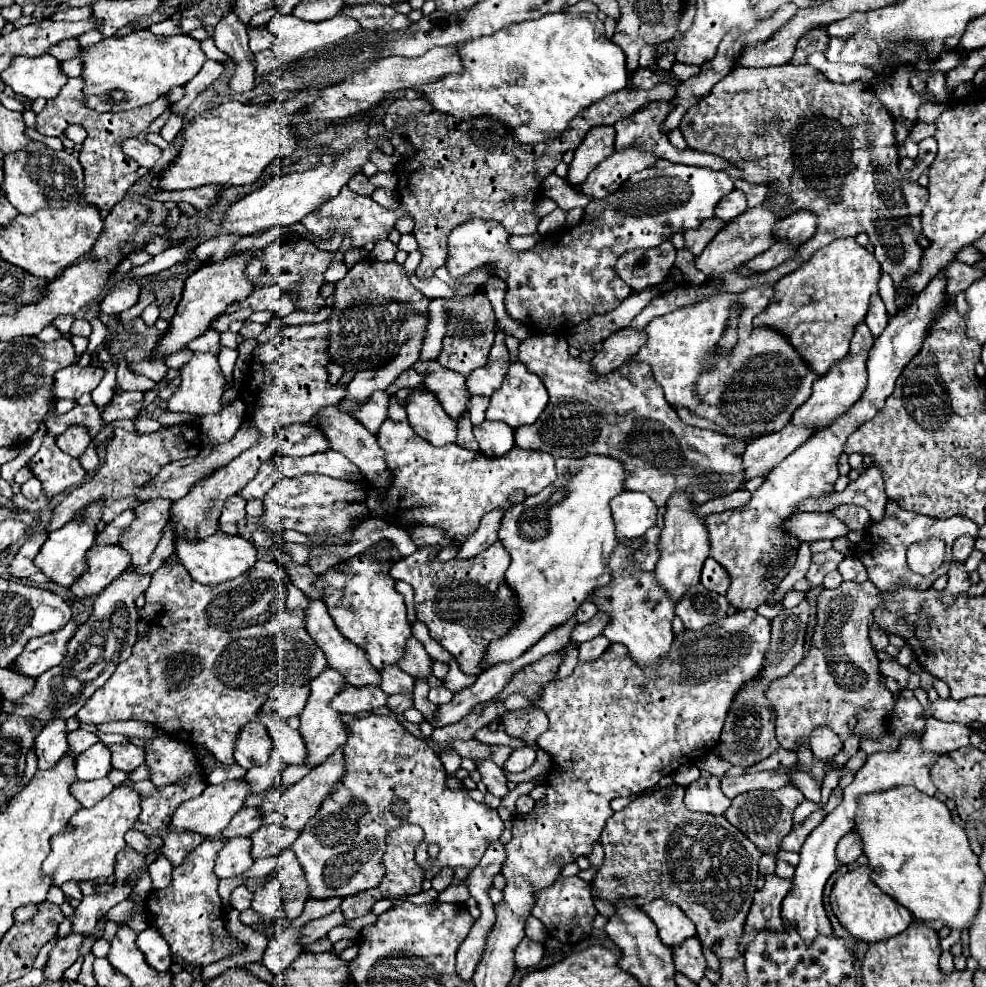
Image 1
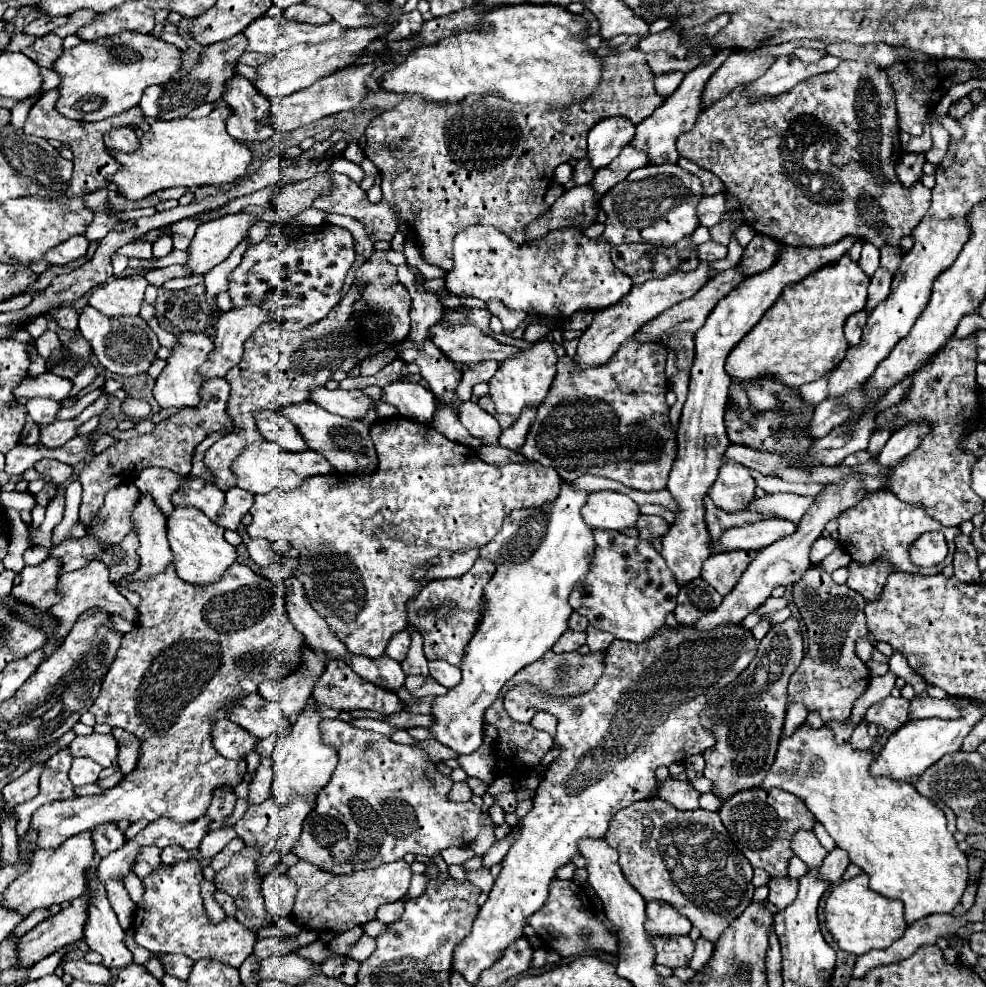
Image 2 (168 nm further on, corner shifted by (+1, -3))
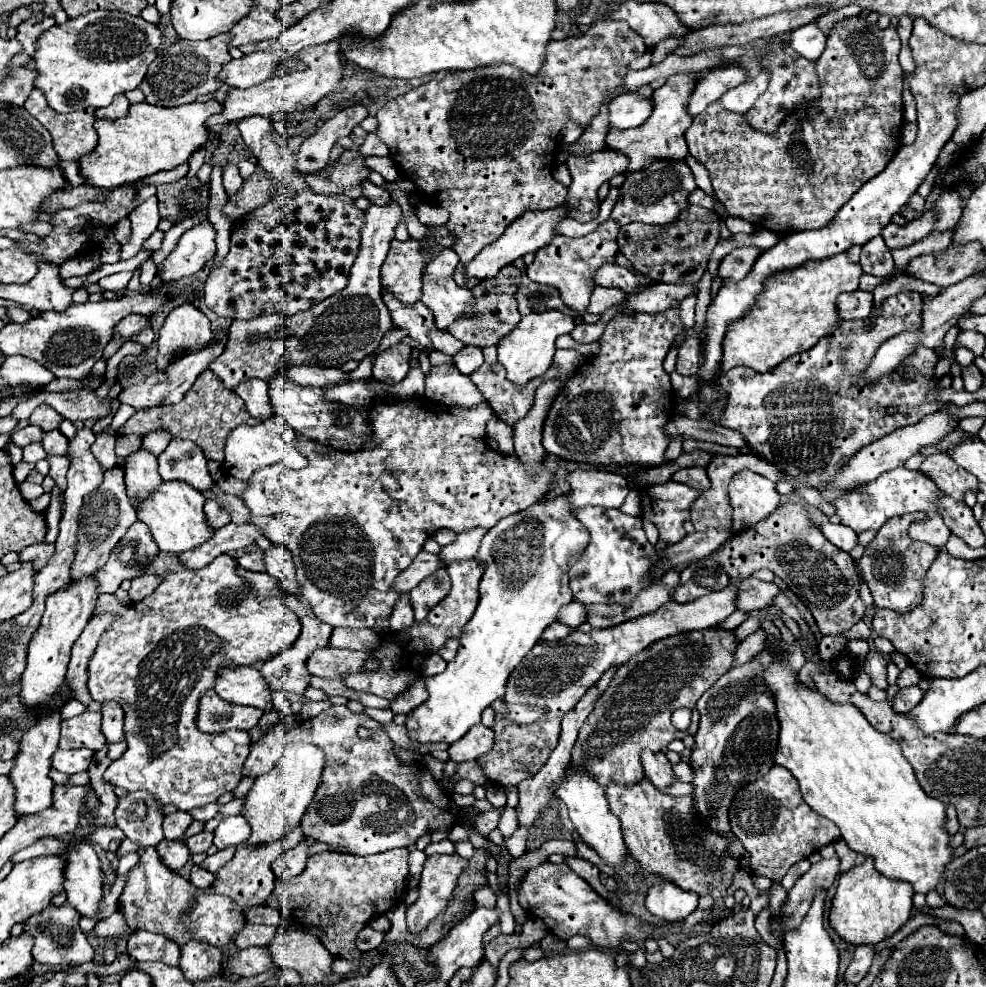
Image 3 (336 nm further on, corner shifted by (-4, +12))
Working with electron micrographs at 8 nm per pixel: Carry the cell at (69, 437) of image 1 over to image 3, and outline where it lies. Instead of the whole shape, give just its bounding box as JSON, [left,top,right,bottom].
[31,404,65,430]

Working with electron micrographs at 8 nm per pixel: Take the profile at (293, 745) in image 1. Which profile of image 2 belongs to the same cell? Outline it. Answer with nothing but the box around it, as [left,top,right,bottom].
[228,693,290,739]

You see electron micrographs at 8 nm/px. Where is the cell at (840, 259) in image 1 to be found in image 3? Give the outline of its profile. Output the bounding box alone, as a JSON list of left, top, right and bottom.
[721,252,863,372]

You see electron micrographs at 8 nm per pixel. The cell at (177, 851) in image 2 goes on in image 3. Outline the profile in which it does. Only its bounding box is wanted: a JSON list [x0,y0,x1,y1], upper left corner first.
[155,840,189,870]

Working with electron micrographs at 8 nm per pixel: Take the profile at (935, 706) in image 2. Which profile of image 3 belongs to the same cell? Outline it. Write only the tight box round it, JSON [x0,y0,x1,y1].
[893,686,925,714]

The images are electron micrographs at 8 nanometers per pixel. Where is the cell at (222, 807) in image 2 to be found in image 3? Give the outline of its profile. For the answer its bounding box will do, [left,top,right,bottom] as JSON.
[189,802,219,822]

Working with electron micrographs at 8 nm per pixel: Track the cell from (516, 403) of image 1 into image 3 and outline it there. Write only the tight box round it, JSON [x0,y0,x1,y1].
[497,310,575,386]

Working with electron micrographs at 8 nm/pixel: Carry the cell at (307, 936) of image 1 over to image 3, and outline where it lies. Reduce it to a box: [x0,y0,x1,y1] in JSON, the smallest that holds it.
[235,924,279,948]

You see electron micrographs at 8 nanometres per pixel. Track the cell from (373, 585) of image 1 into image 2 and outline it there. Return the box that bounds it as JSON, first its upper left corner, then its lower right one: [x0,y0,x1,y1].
[248,415,560,657]

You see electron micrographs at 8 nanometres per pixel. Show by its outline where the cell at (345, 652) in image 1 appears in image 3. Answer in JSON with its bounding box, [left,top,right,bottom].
[265,546,301,596]

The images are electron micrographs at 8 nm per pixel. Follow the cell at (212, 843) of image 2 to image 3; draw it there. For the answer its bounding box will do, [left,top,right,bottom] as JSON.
[187,830,213,854]

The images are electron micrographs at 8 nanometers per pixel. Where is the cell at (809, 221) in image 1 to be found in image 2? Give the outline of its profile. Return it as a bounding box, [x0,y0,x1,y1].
[738,235,780,277]

